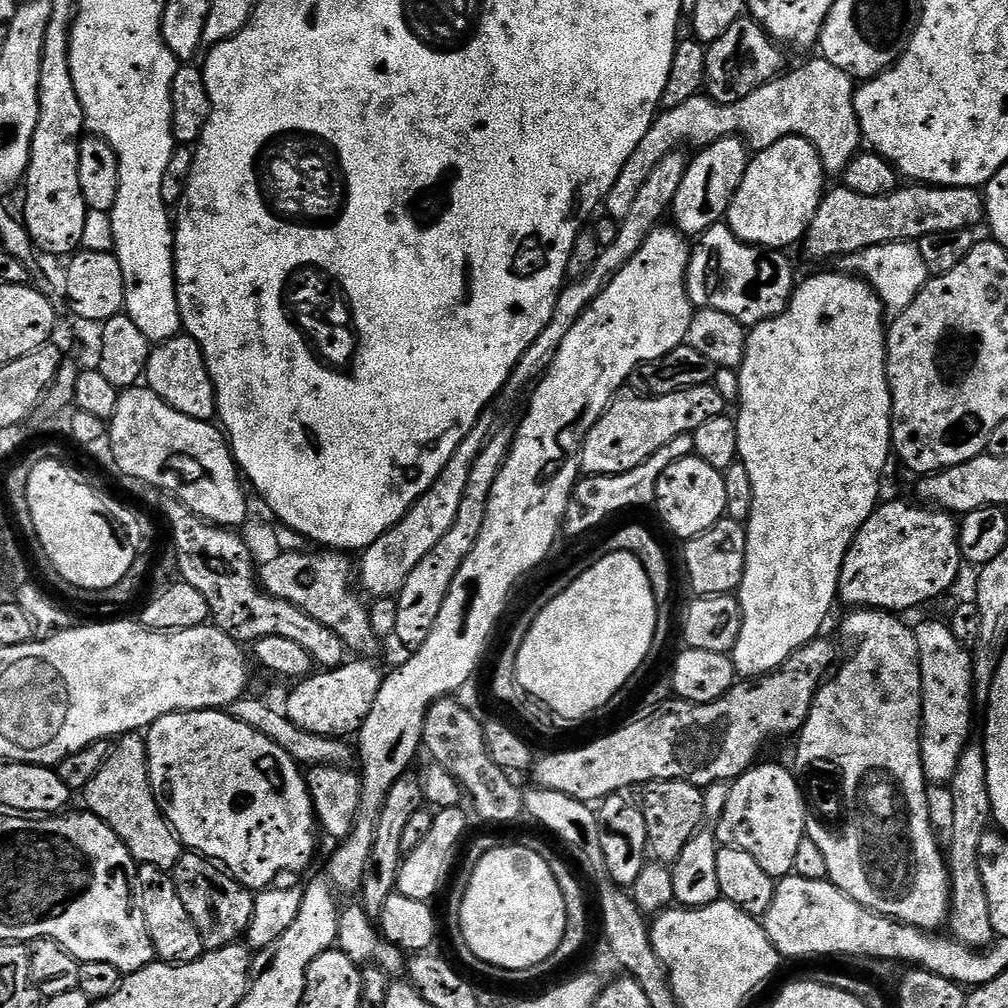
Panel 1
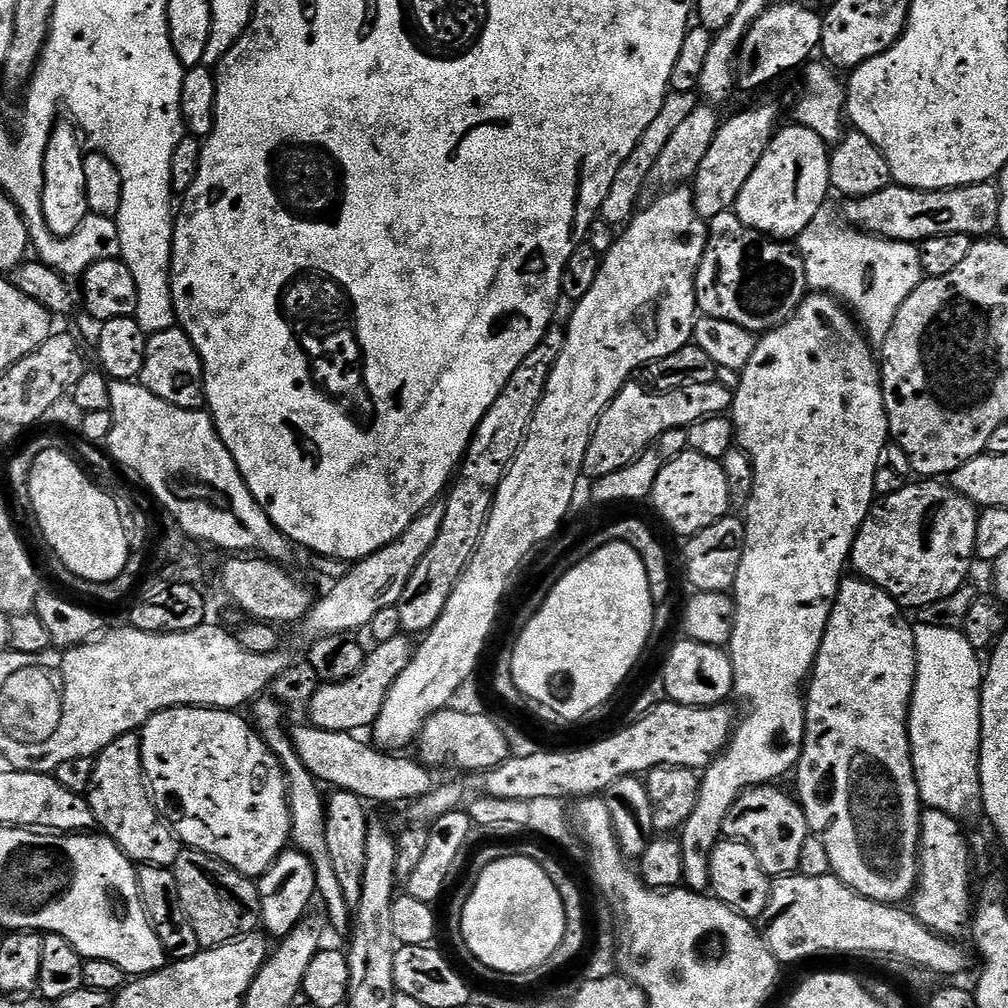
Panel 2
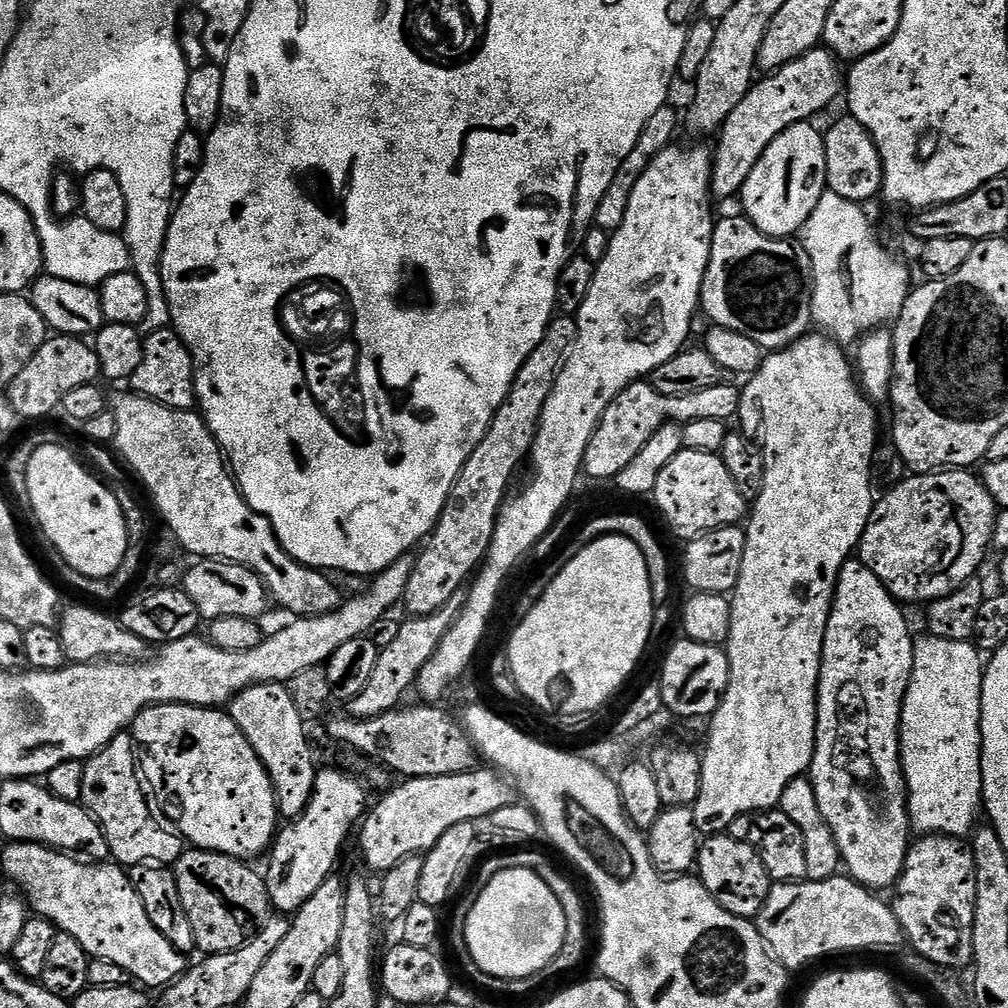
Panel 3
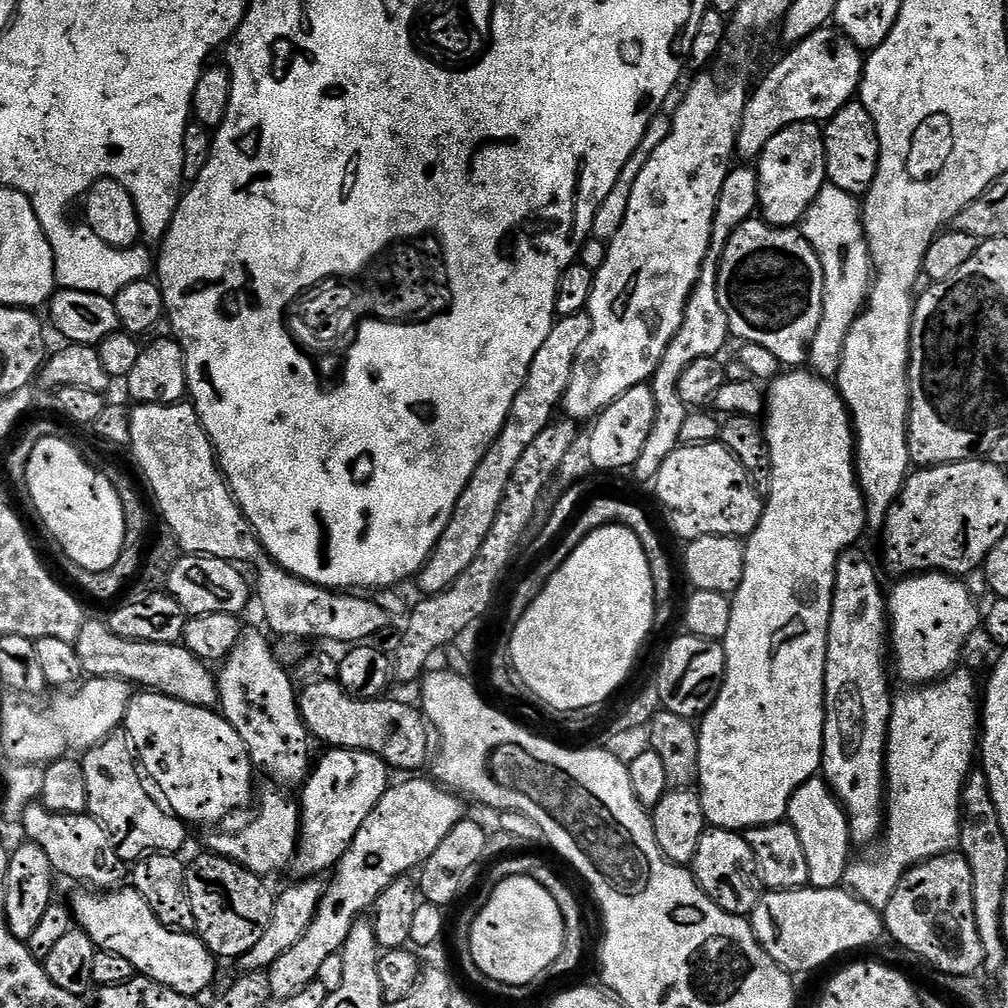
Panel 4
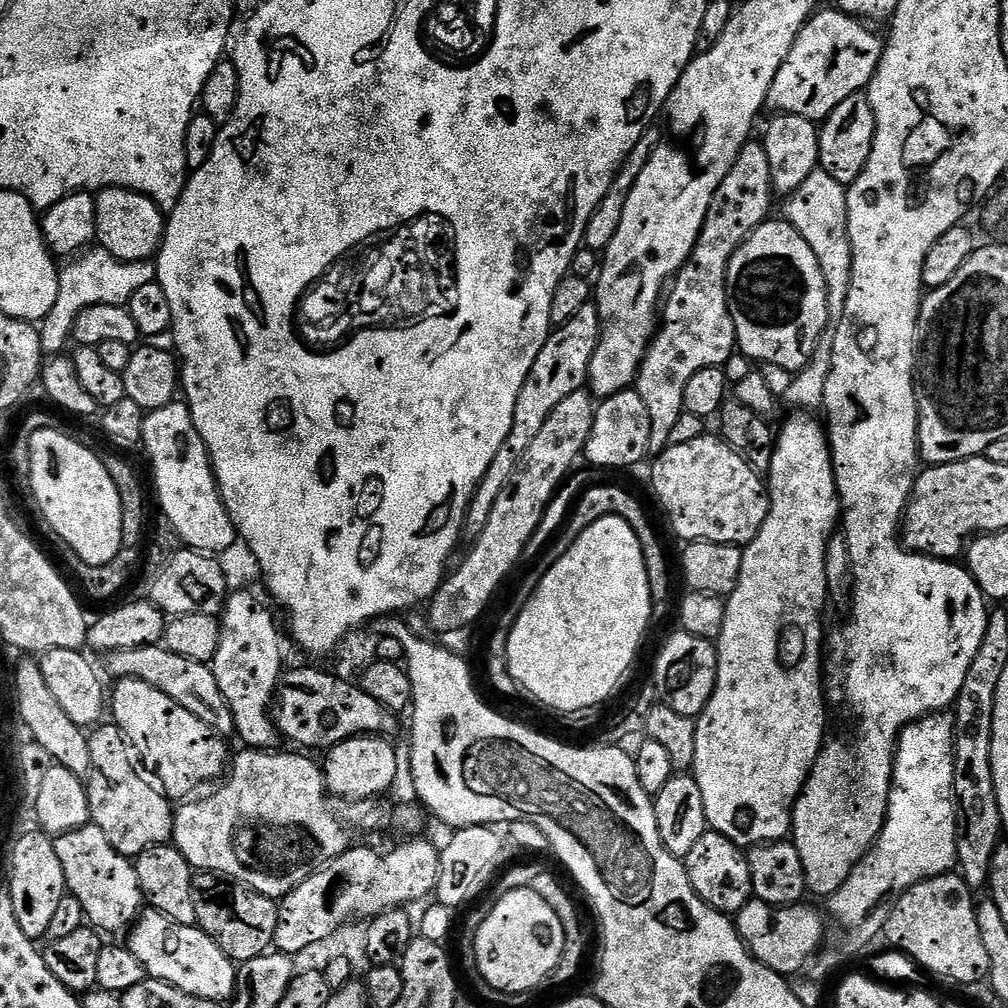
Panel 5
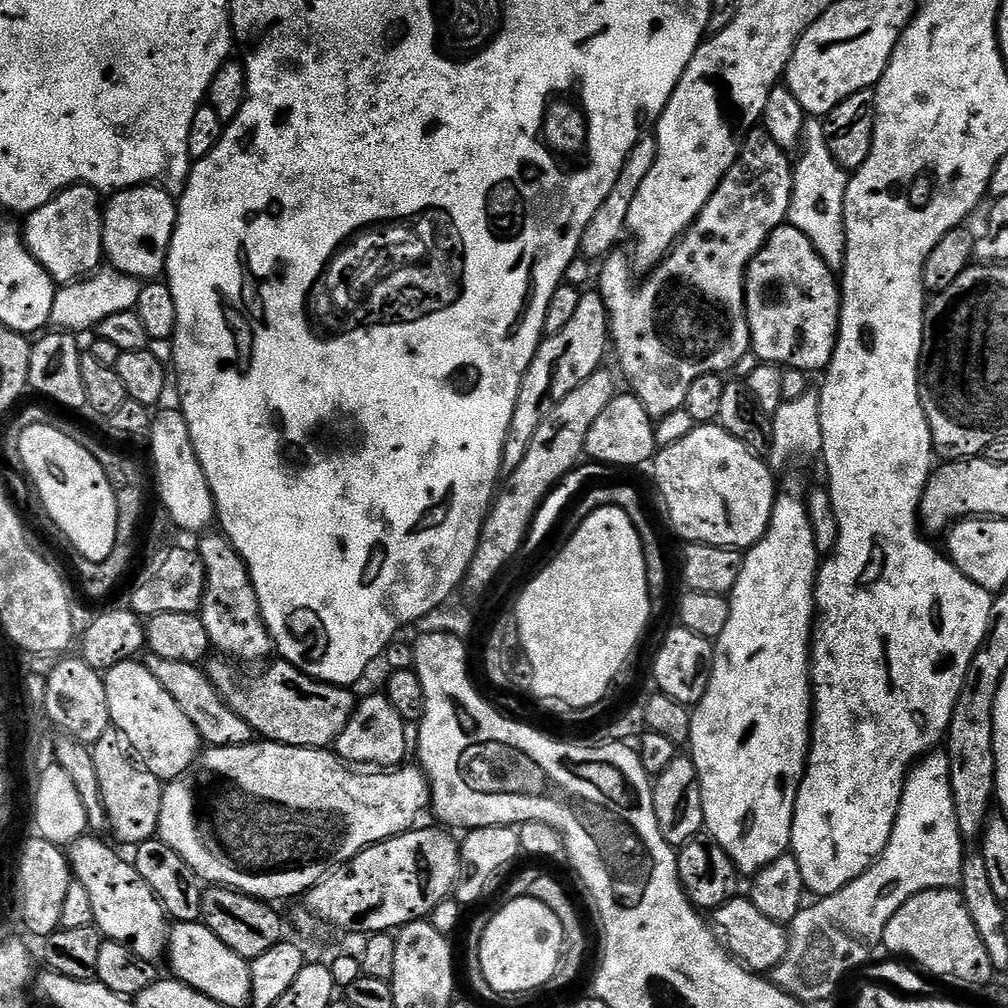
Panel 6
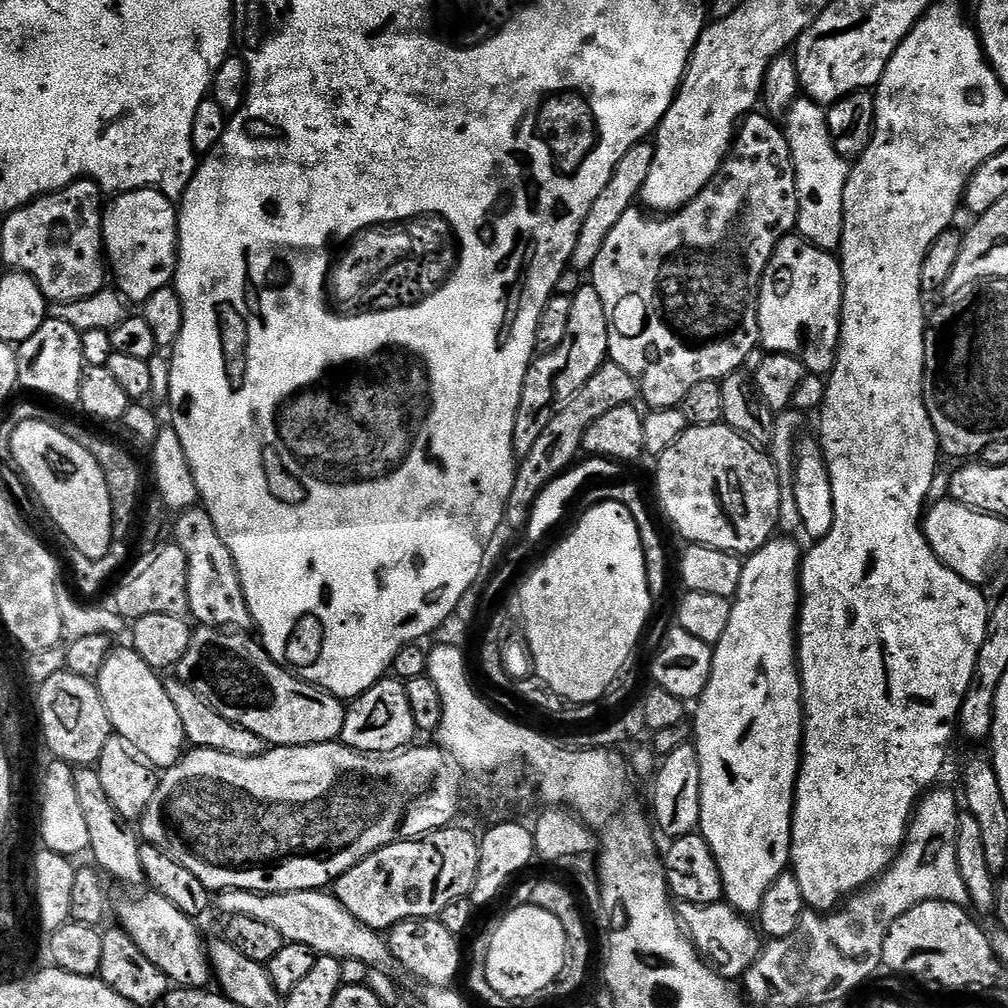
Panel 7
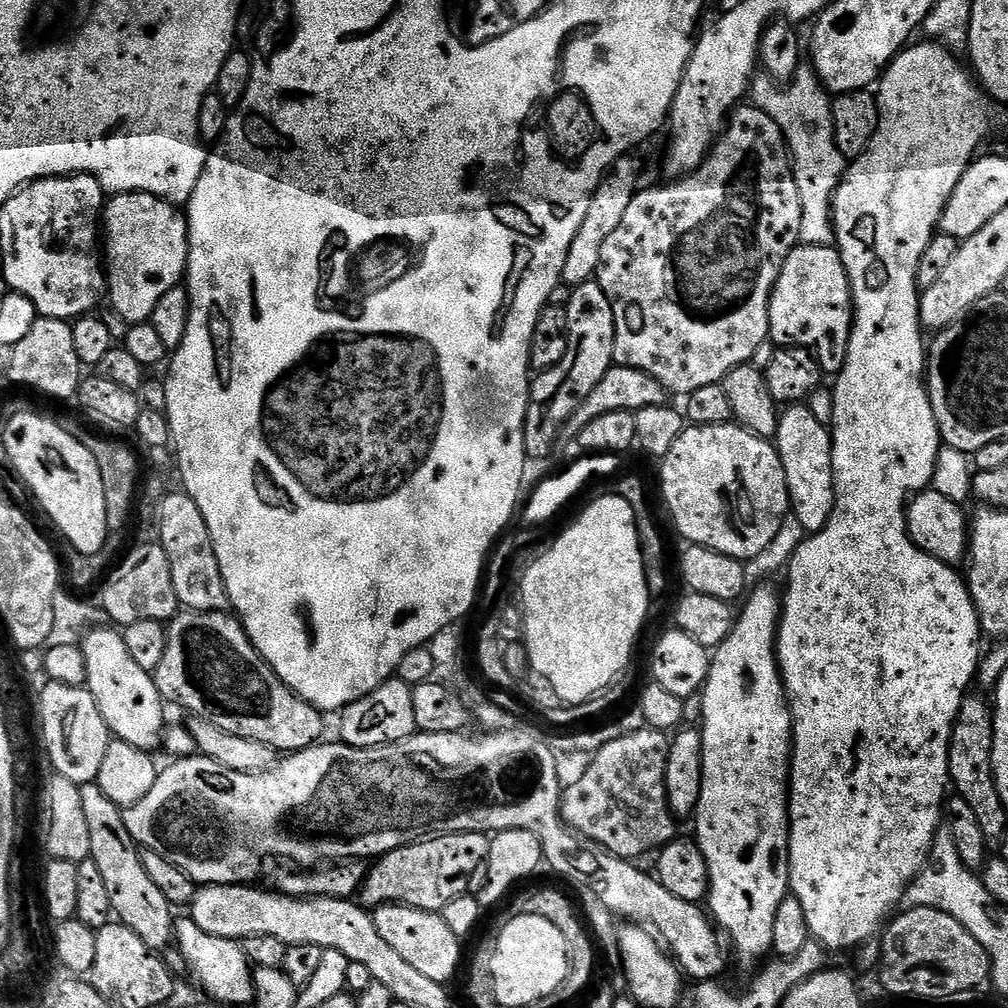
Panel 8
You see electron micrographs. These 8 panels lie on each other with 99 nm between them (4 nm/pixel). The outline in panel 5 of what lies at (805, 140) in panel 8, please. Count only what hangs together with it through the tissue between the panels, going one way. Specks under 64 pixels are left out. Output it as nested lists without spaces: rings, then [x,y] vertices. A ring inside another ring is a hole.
[[[817,170],[787,200],[788,205],[785,206],[783,215],[794,226],[794,230],[806,238],[806,246],[814,250],[822,266],[828,291],[829,313],[843,313],[852,282],[852,243],[848,237],[848,193],[845,185],[834,182],[830,174]]]

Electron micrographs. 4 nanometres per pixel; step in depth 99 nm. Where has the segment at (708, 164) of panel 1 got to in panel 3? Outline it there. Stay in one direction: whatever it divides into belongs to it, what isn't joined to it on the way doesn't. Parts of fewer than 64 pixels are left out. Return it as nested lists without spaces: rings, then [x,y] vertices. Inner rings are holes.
[[[817,46],[805,56],[799,56],[794,62],[782,66],[778,71],[765,75],[765,80],[757,79],[752,88],[738,102],[734,114],[726,118],[720,128],[718,139],[714,144],[712,157],[712,194],[717,201],[739,197],[750,170],[758,166],[758,158],[786,130],[795,124],[811,121],[812,116],[828,108],[842,92],[842,72],[836,69],[837,57],[827,48]]]

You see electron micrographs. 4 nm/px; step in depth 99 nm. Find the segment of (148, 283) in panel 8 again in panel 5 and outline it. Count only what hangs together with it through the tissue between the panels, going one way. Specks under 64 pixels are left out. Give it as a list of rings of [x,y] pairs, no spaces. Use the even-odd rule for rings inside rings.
[[[102,188],[95,193],[95,198],[95,243],[101,249],[126,263],[151,261],[159,253],[160,245],[164,242],[166,216],[150,197],[132,192],[129,188]]]

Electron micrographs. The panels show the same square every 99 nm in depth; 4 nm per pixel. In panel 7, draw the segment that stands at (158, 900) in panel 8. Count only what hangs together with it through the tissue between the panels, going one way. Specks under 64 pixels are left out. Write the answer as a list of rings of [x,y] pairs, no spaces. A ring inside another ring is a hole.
[[[80,766],[74,771],[74,790],[78,794],[78,803],[82,809],[82,815],[86,821],[86,827],[90,834],[90,856],[93,856],[95,867],[105,877],[113,876],[124,884],[145,883],[142,870],[142,858],[140,857],[141,837],[137,829],[129,821],[114,810],[114,802],[106,795],[106,789],[102,786],[102,778],[96,773],[95,767]]]

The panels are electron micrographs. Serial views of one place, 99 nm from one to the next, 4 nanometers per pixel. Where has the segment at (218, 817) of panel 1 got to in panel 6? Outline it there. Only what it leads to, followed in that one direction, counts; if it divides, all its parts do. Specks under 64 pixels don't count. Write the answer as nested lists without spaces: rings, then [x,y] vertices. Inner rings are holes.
[[[124,660],[103,673],[103,677],[112,724],[130,738],[130,749],[142,767],[162,782],[177,780],[189,771],[202,751],[200,735],[194,730],[194,722],[182,714],[182,706],[150,674],[147,663]]]

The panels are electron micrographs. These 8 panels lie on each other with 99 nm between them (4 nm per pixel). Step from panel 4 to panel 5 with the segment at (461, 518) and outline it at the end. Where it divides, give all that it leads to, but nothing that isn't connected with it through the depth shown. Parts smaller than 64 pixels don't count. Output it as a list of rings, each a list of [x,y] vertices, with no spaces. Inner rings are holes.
[[[592,302],[582,306],[582,310],[578,310],[578,314],[570,318],[570,322],[559,325],[549,335],[518,394],[518,402],[514,406],[514,422],[508,435],[507,445],[494,458],[490,470],[477,486],[474,498],[468,507],[466,524],[469,529],[473,528],[473,533],[478,534],[483,530],[484,524],[490,518],[490,510],[494,510],[502,490],[506,490],[512,483],[512,477],[518,468],[518,459],[516,460],[512,452],[527,453],[534,438],[538,438],[538,430],[546,426],[546,418],[550,418],[554,406],[558,406],[562,398],[570,398],[570,394],[581,391],[587,385],[588,371],[596,354],[596,347],[600,345],[601,335],[600,311]]]

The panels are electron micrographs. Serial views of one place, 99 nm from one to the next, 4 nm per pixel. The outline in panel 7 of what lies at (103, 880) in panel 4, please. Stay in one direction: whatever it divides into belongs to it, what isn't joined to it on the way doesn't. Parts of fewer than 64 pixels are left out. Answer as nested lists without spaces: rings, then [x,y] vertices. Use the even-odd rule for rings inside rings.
[[[149,891],[147,895],[137,900],[120,900],[117,904],[115,901],[114,916],[120,919],[117,920],[119,927],[138,942],[138,950],[142,950],[142,954],[146,954],[146,958],[150,958],[150,962],[154,962],[173,985],[207,989],[213,983],[214,973],[206,951],[206,940],[196,929],[197,921],[182,914],[182,910],[177,910],[158,893]]]

